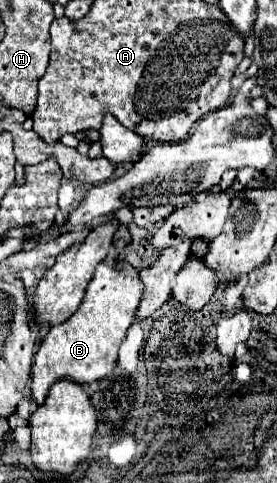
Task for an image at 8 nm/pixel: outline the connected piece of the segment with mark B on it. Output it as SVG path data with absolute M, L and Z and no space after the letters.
M111 261L99 263L91 283L87 285L83 303L75 315L49 329L47 337L41 341L39 351L35 353L33 373L31 373L31 397L41 405L51 385L59 379L69 379L79 385L89 385L93 381L105 379L111 375L117 363L117 351L127 335L127 329L133 323L135 311L139 307L143 285L137 277L137 271L121 261L113 265Z

